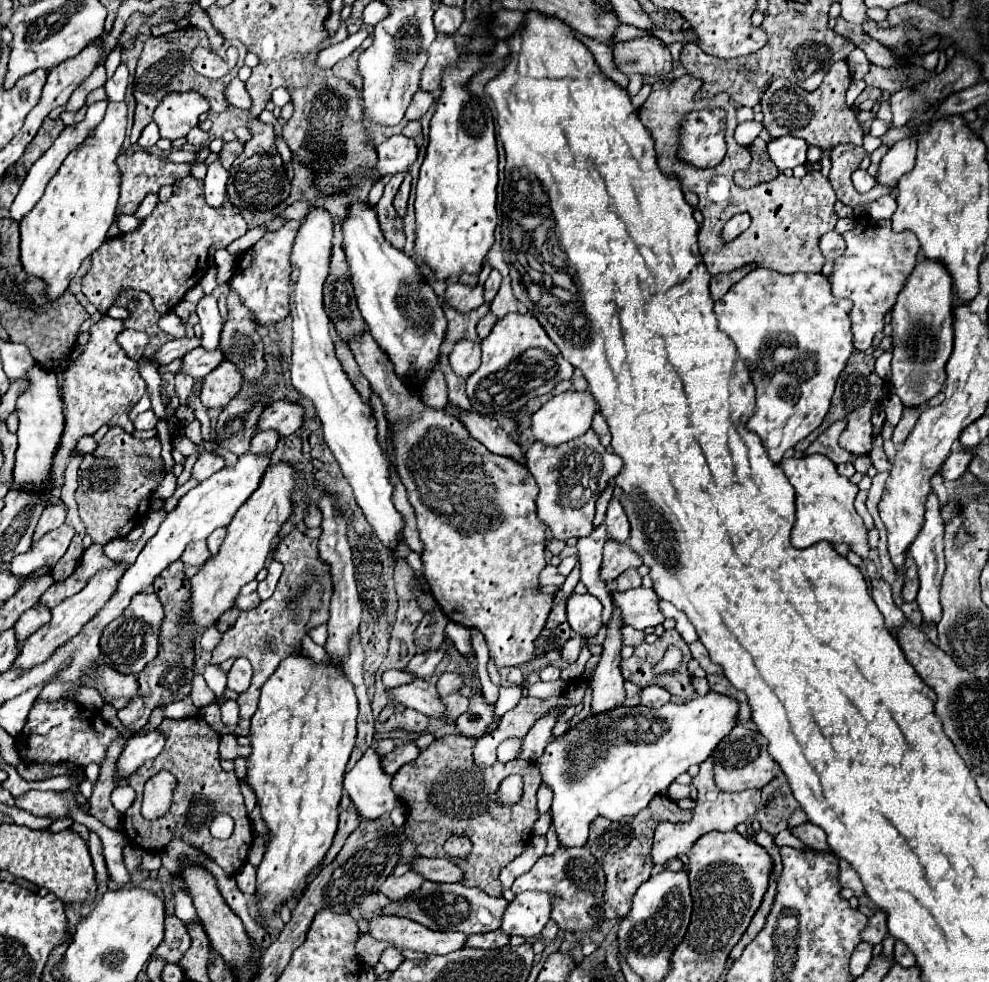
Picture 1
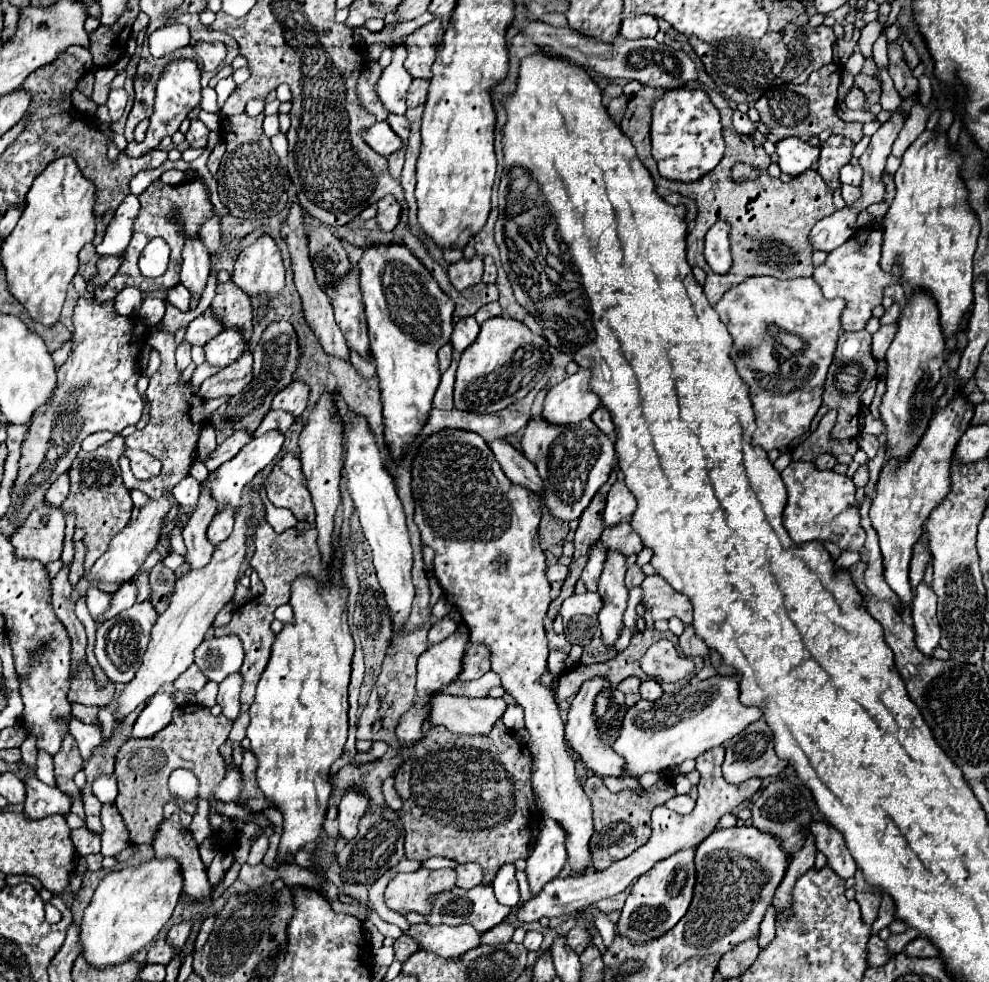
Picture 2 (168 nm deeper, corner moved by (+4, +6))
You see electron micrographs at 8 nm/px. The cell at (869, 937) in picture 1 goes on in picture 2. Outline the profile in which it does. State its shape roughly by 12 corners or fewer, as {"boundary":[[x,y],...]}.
{"boundary":[[887,893],[879,907],[879,917],[871,927],[877,935],[895,919],[895,903]]}

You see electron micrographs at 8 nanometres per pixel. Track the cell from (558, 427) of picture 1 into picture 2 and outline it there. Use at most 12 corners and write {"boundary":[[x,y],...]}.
{"boundary":[[579,369],[549,389],[541,417],[577,425],[599,407]]}

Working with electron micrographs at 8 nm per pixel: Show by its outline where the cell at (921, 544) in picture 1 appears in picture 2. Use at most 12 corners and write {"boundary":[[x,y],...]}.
{"boundary":[[921,583],[915,589],[915,645],[927,657],[939,645],[937,595]]}

